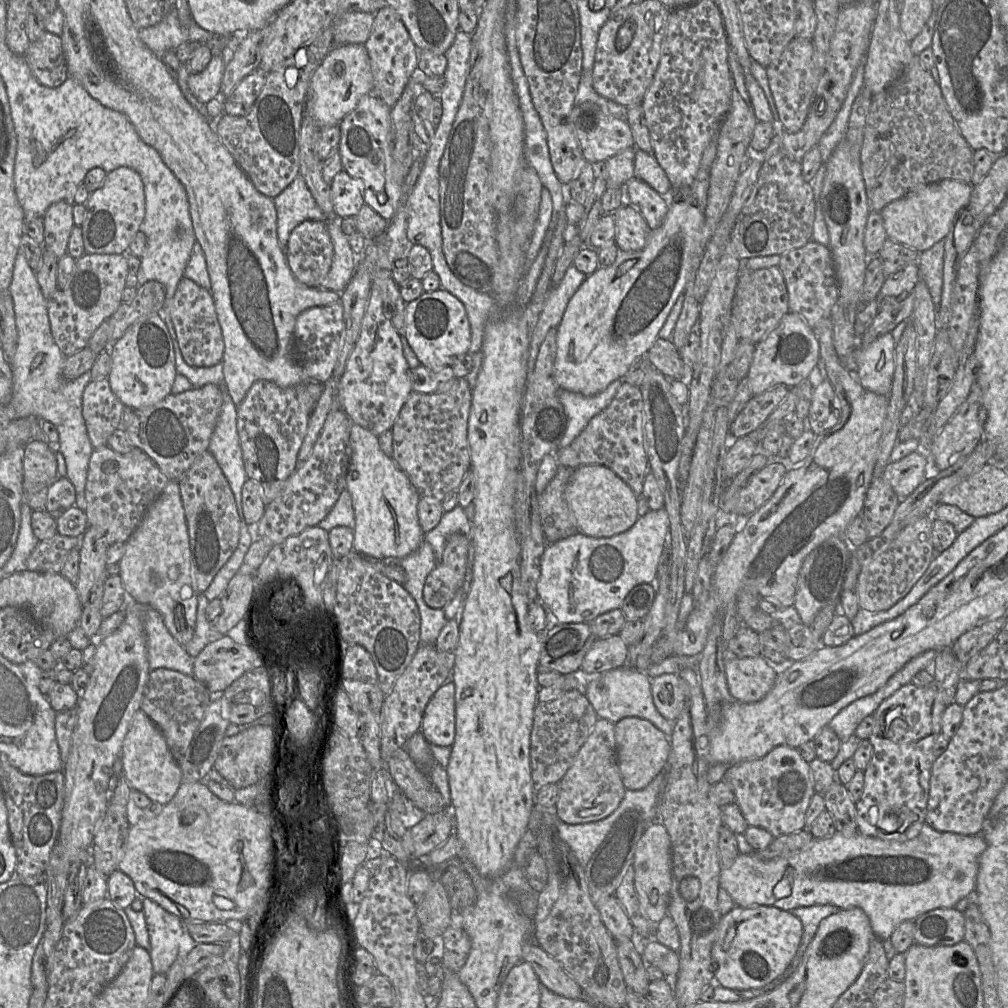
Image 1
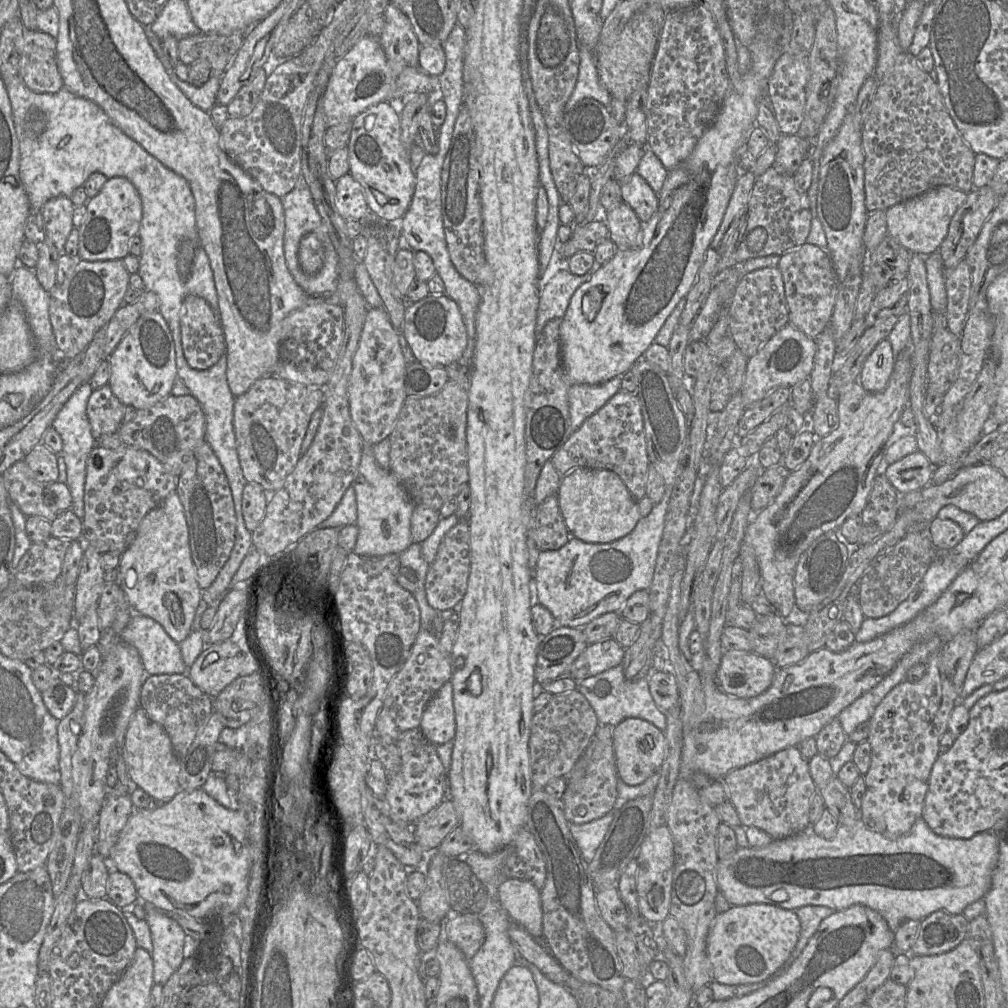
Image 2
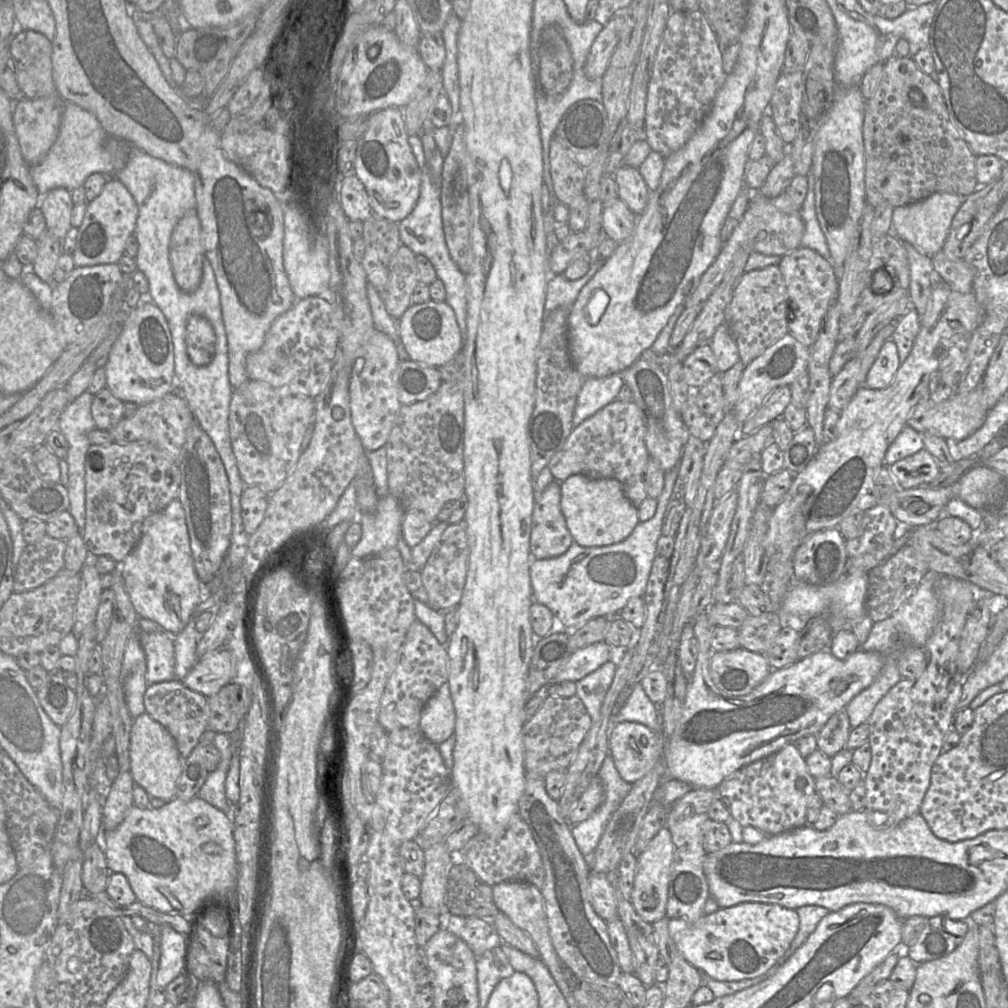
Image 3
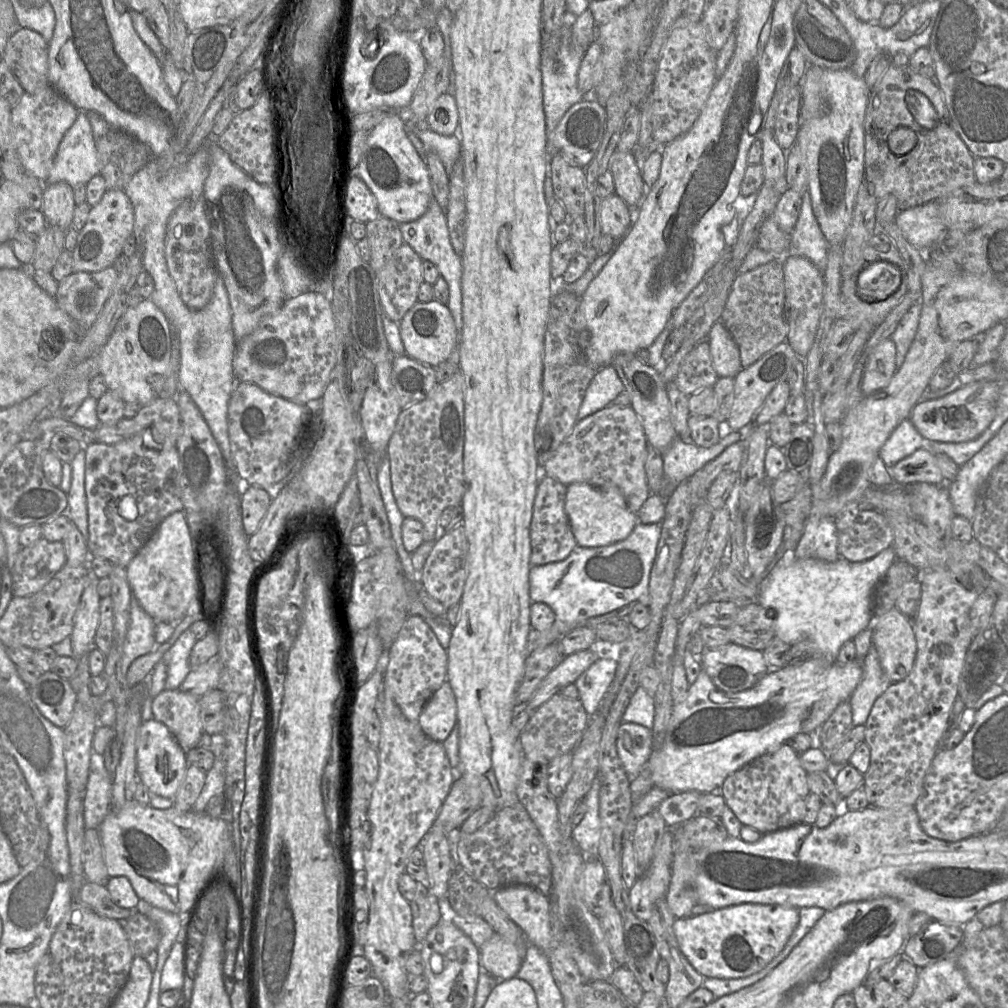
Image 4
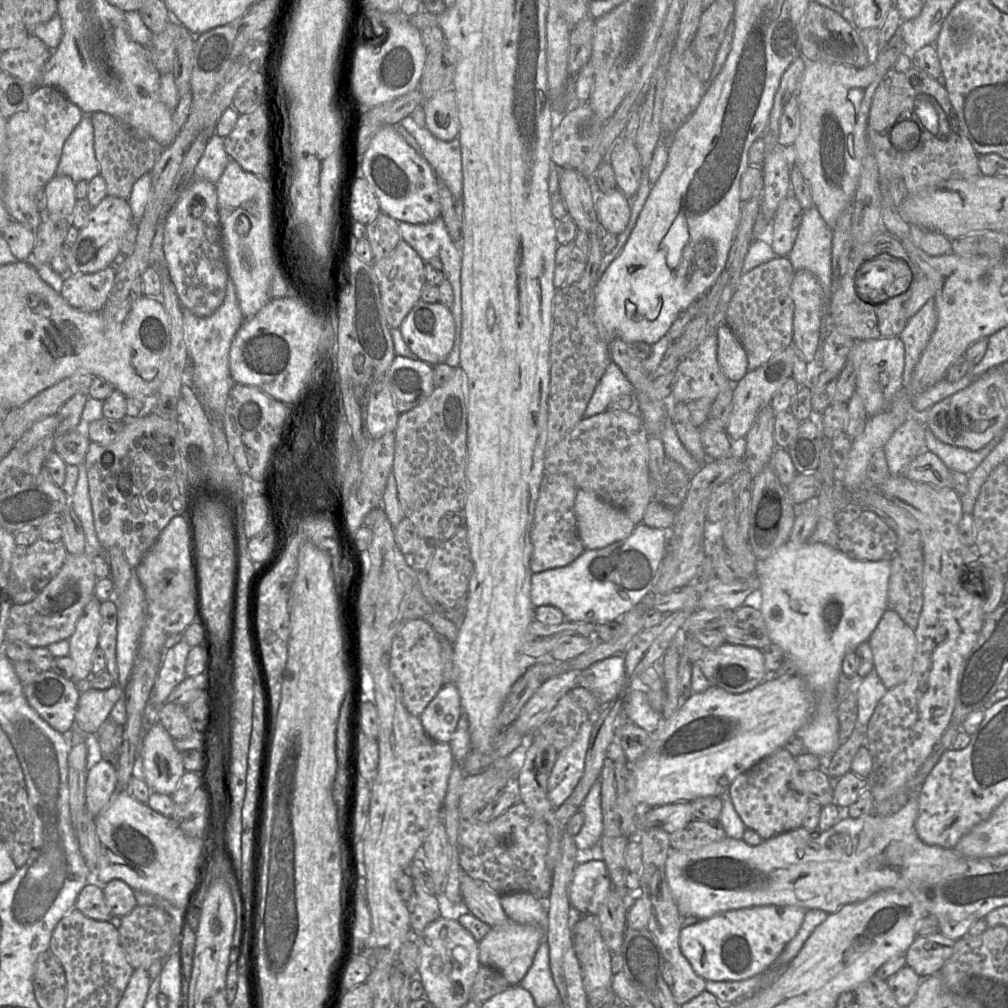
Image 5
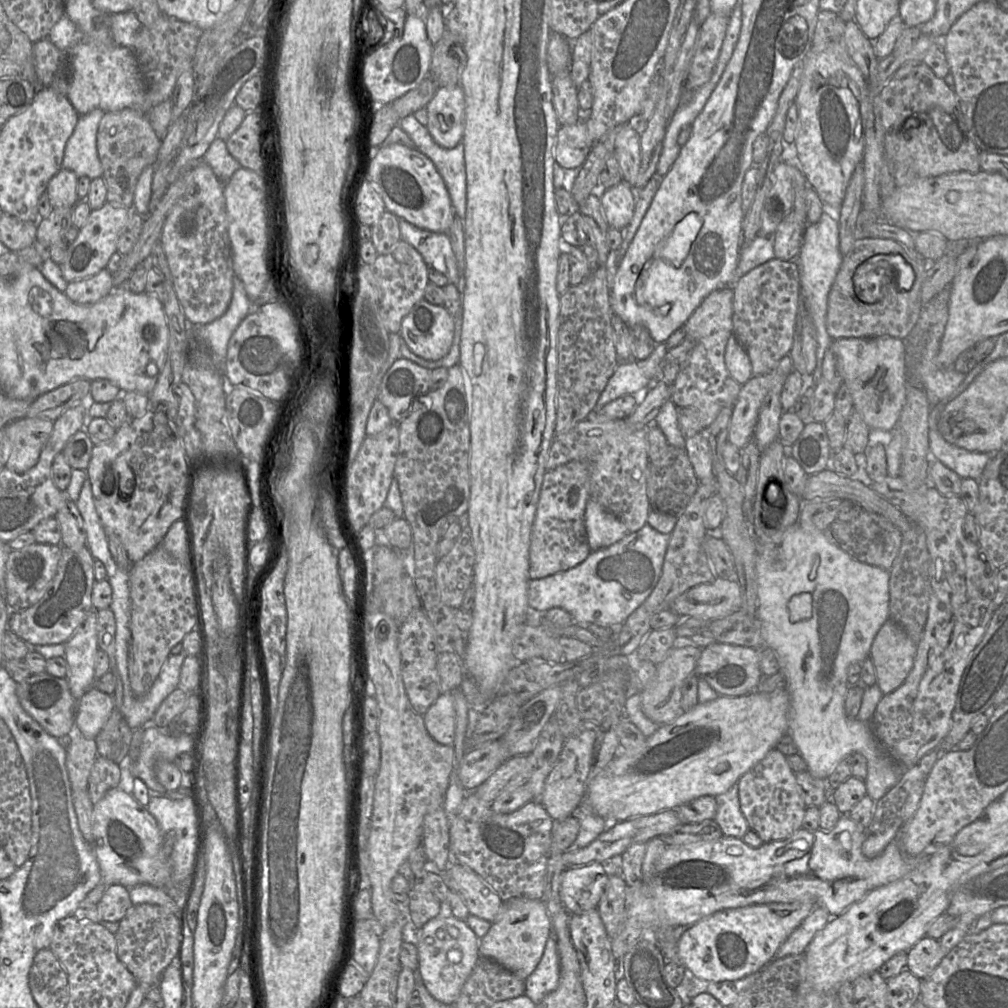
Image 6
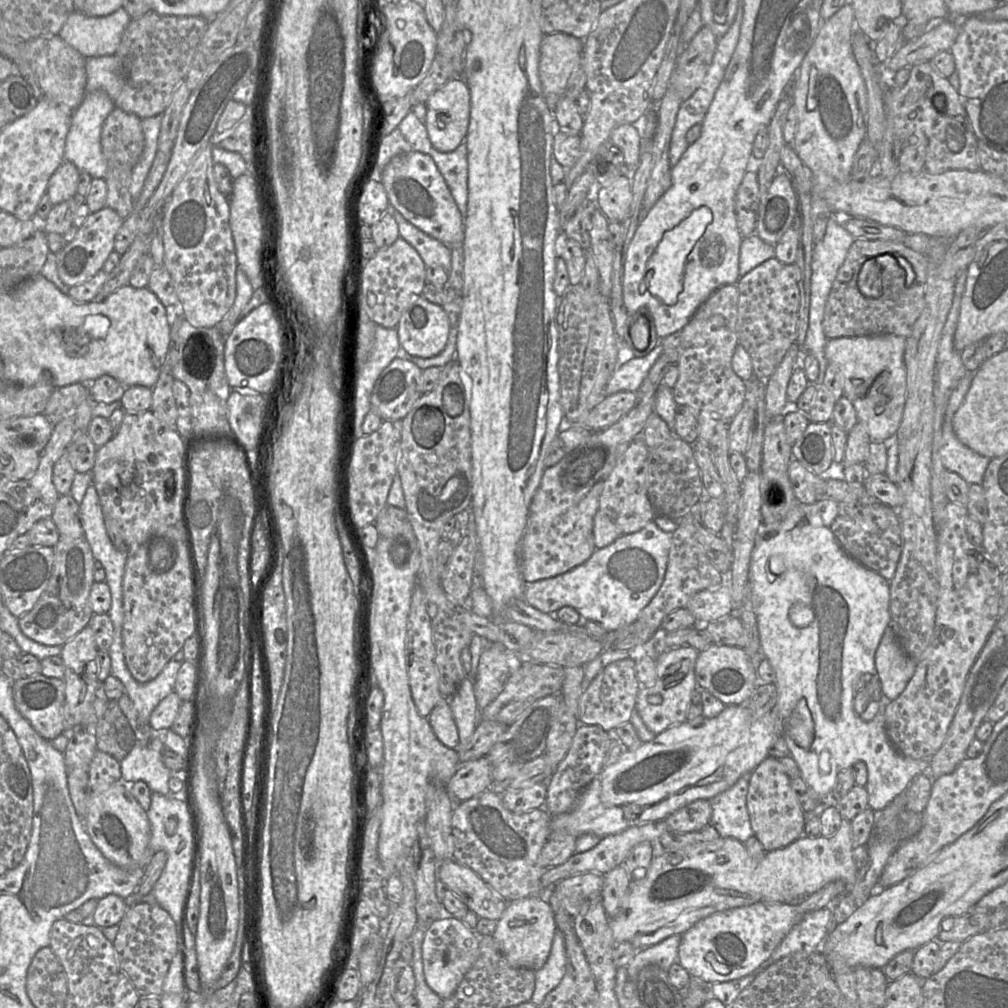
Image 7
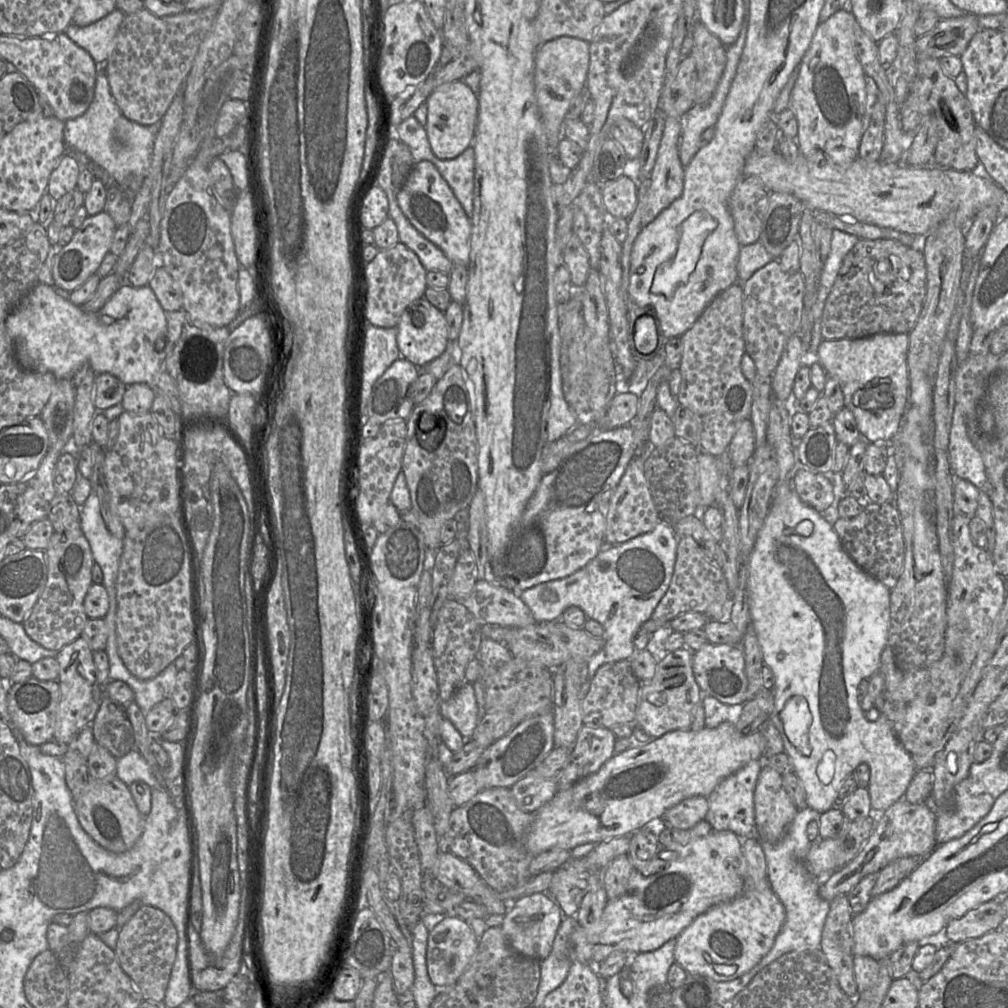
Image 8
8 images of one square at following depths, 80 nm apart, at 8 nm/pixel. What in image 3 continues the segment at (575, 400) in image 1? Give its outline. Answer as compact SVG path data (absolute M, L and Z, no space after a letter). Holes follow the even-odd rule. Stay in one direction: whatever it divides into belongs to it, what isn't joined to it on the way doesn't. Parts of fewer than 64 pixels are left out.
M619 374L601 378L587 377L577 396L572 430L598 410L616 400L623 384Z

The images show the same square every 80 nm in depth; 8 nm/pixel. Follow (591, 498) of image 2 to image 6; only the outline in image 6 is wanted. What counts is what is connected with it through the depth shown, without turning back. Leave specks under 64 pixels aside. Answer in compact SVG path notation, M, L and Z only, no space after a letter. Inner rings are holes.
M593 499L586 504L585 527L591 551L607 548L629 533L622 521Z

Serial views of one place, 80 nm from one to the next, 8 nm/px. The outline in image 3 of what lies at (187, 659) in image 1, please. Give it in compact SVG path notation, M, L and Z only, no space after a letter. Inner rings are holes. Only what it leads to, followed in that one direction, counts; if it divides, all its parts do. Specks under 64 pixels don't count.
M139 631L139 641L146 658L146 680L152 685L175 679L173 634Z

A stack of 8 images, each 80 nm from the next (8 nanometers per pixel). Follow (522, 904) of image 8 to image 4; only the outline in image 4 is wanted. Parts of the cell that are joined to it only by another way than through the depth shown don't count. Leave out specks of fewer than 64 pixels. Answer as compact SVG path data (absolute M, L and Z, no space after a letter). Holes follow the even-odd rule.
M494 934L480 948L480 965L498 981L517 976L525 958L528 942L510 942Z

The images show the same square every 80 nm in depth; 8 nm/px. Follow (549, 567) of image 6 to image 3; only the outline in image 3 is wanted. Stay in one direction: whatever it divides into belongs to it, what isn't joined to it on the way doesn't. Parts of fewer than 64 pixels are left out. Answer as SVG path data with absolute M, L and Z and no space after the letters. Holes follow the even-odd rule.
M551 482L535 501L530 533L533 559L553 558L565 553L573 543L561 511L561 482Z

